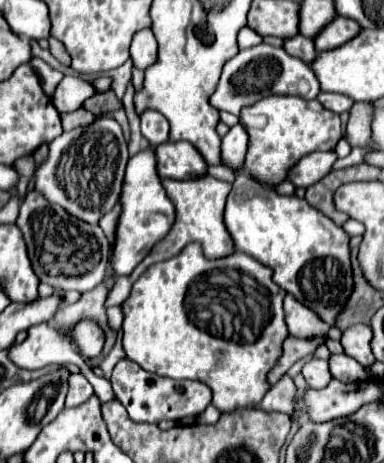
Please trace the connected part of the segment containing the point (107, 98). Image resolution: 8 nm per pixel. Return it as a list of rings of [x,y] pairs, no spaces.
[[[108,89],[108,91],[104,91],[104,93],[96,93],[96,95],[92,95],[90,99],[86,99],[86,101],[82,103],[82,107],[88,109],[90,113],[94,113],[94,115],[98,117],[98,115],[102,115],[102,113],[120,109],[122,103],[120,103],[120,99],[114,95],[114,91]]]

